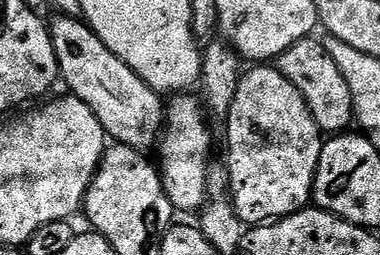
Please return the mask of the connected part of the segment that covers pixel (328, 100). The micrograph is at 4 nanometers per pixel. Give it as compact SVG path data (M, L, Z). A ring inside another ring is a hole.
M322 40L298 41L278 57L277 68L281 75L285 75L285 79L289 79L295 84L297 91L301 91L317 127L324 134L342 134L346 130L343 128L349 123L352 124L355 98L352 97L349 83L345 83L345 75L341 75L333 55L329 55L329 51L325 51Z

